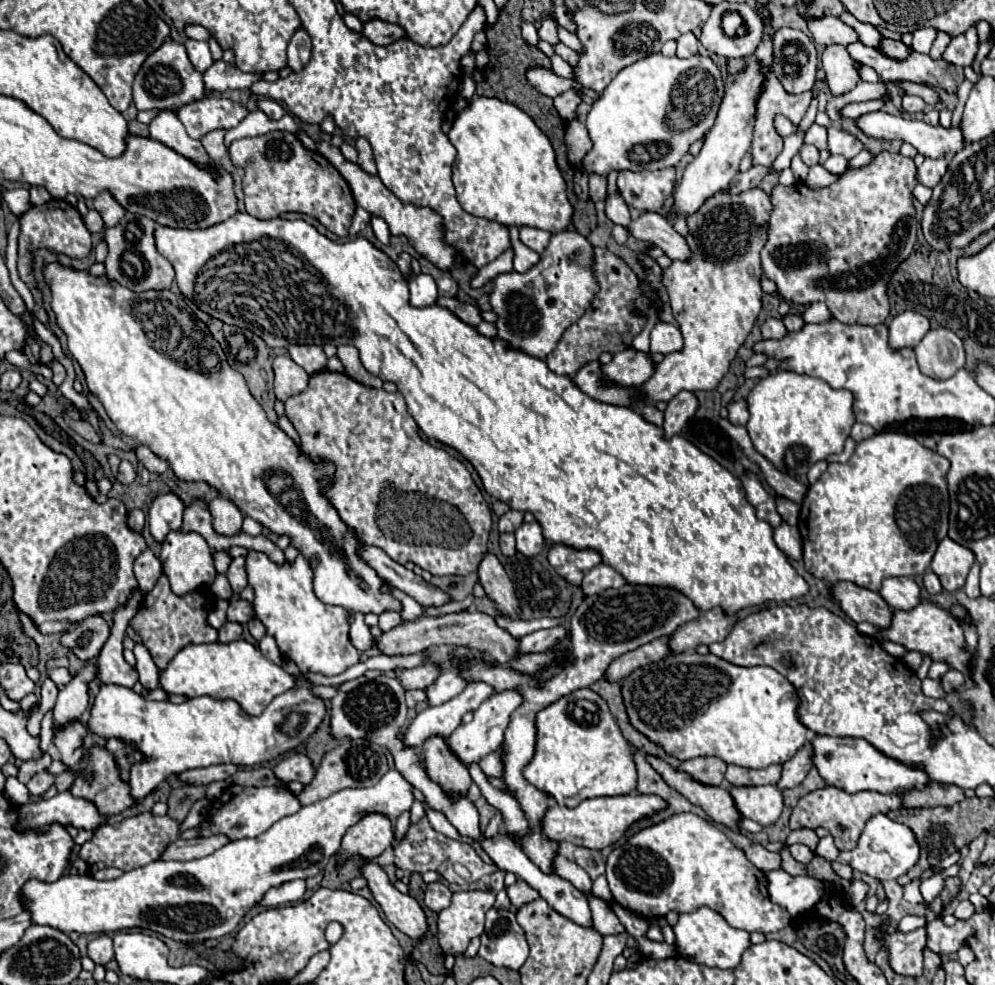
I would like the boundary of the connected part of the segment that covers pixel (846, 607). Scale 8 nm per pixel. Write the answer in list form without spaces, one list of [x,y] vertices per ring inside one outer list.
[[[837,583],[831,587],[835,603],[851,617],[855,623],[871,623],[877,629],[887,629],[893,619],[891,607],[883,601],[883,597],[875,591],[857,587],[855,583]]]

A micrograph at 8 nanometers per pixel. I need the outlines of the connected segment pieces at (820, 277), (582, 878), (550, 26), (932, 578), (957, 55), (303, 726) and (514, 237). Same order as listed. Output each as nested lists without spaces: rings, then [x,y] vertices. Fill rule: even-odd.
[[[881,151],[879,155],[873,157],[873,161],[869,165],[859,167],[859,169],[847,169],[847,173],[839,177],[839,181],[835,181],[833,185],[823,187],[823,189],[811,189],[811,187],[805,187],[805,183],[795,183],[795,185],[789,185],[789,187],[775,185],[773,191],[771,191],[773,211],[771,211],[769,223],[767,223],[767,243],[761,249],[763,275],[777,285],[777,293],[785,301],[791,301],[795,305],[809,305],[809,303],[815,303],[815,301],[823,301],[829,307],[829,311],[833,313],[833,317],[837,317],[841,323],[849,323],[849,325],[851,323],[859,323],[859,325],[879,325],[879,323],[883,323],[889,315],[889,301],[887,301],[887,295],[885,295],[887,281],[893,275],[895,267],[911,255],[911,251],[915,247],[915,241],[917,241],[919,221],[915,219],[915,207],[913,207],[913,187],[917,185],[915,173],[917,173],[917,167],[915,167],[913,159]]]
[[[561,857],[561,859],[557,859],[557,873],[563,879],[567,879],[569,883],[573,883],[581,893],[585,893],[585,895],[591,893],[591,877],[577,863]]]
[[[545,17],[543,19],[543,23],[541,23],[541,29],[539,29],[539,37],[543,39],[543,41],[547,41],[547,43],[557,43],[559,39],[557,39],[557,23],[553,21],[553,19],[549,19],[549,17]]]
[[[927,571],[925,575],[923,575],[923,579],[925,579],[925,589],[927,589],[927,593],[929,595],[937,595],[937,593],[941,593],[941,583],[939,583],[939,579],[937,579],[937,575],[933,575],[931,571]]]
[[[971,27],[965,35],[959,35],[959,37],[951,39],[949,47],[947,47],[945,53],[943,53],[943,59],[949,61],[949,63],[953,63],[953,65],[967,67],[967,65],[971,65],[973,59],[975,59],[977,47],[979,47],[977,31],[975,31],[975,27]]]
[[[101,685],[93,711],[91,711],[91,729],[93,733],[101,735],[107,739],[109,735],[117,735],[119,739],[129,739],[137,745],[137,749],[145,755],[145,763],[137,763],[133,767],[131,775],[131,797],[135,799],[135,805],[139,805],[165,777],[195,769],[195,767],[209,767],[209,765],[219,765],[219,763],[233,763],[237,767],[253,767],[265,761],[271,761],[295,747],[299,747],[309,735],[317,731],[321,721],[327,715],[325,701],[317,695],[311,693],[311,687],[293,687],[281,695],[277,695],[259,717],[247,715],[241,705],[233,699],[227,701],[217,701],[213,697],[193,697],[187,699],[179,705],[169,703],[169,701],[145,701],[141,695],[137,695],[133,689],[127,687],[109,687]]]
[[[509,227],[511,231],[511,243],[513,243],[513,263],[515,263],[515,269],[519,273],[525,273],[529,267],[533,267],[533,263],[539,261],[539,255],[535,251],[531,251],[529,247],[525,247],[521,241],[519,241],[519,229],[517,227]]]

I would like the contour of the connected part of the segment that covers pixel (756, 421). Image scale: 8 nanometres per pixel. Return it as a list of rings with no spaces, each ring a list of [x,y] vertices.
[[[779,371],[761,379],[747,395],[749,423],[745,425],[753,447],[785,475],[805,475],[809,467],[831,453],[841,453],[855,423],[853,395],[831,389],[823,379]]]

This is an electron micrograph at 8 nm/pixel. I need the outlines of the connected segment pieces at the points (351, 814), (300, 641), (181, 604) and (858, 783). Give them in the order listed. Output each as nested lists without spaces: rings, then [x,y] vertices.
[[[389,769],[381,781],[367,789],[341,789],[331,797],[325,797],[317,803],[301,807],[299,813],[289,815],[273,823],[265,833],[253,839],[231,841],[225,847],[217,849],[213,855],[193,859],[193,861],[153,861],[145,867],[123,873],[113,881],[97,881],[87,875],[61,875],[53,883],[31,879],[21,887],[23,909],[31,915],[31,923],[47,925],[63,933],[107,933],[123,929],[149,929],[169,939],[189,943],[217,939],[231,933],[243,915],[265,895],[269,887],[277,887],[285,881],[307,879],[325,869],[329,859],[337,853],[345,831],[355,825],[359,819],[371,813],[397,819],[401,813],[409,811],[413,805],[413,785],[397,769]]]
[[[249,551],[245,555],[245,571],[247,571],[249,587],[255,593],[255,599],[251,603],[255,617],[265,625],[267,635],[275,637],[281,655],[295,661],[301,673],[315,671],[323,675],[339,675],[351,665],[359,663],[359,651],[351,645],[351,639],[349,639],[349,623],[347,623],[349,613],[343,607],[325,605],[313,595],[313,571],[309,567],[309,561],[303,555],[299,555],[295,563],[277,565],[265,553]]]
[[[161,575],[161,579],[157,581],[157,585],[153,587],[153,591],[149,591],[141,603],[141,609],[137,611],[137,615],[131,619],[133,629],[141,635],[143,645],[149,649],[155,665],[163,671],[169,661],[187,645],[191,643],[215,643],[217,641],[217,631],[207,625],[207,613],[213,607],[213,597],[209,597],[209,593],[205,589],[177,597],[173,595],[173,591],[169,591],[169,581],[165,579],[165,575]]]
[[[815,735],[809,741],[815,749],[815,767],[819,769],[819,775],[827,781],[827,785],[839,787],[847,793],[859,793],[859,791],[877,791],[877,793],[897,793],[903,795],[911,789],[923,789],[931,783],[929,775],[917,767],[901,763],[893,757],[883,755],[879,749],[875,749],[865,739],[851,739],[851,737],[829,737],[829,735]]]

